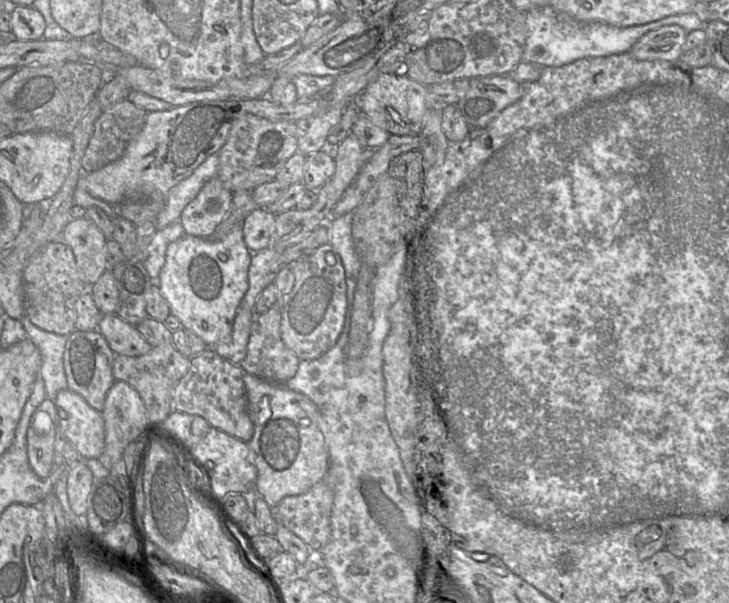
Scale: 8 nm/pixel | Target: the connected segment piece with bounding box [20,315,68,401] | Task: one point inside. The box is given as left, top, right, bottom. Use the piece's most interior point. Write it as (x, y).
(51, 345)

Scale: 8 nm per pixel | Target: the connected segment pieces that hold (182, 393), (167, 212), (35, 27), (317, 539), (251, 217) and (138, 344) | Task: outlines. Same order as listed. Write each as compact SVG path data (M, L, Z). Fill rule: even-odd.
M213 348L190 357L190 366L173 391L173 409L204 418L211 427L249 443L254 425L249 416L243 369L222 358Z
M214 153L189 177L173 186L166 196L165 207L155 221L156 231L180 221L184 208L196 197L207 181L217 176L218 169L219 155Z
M10 6L12 37L22 41L43 38L46 27L42 14L31 6Z
M321 480L303 494L284 497L273 511L277 521L301 538L311 550L321 550L331 533L330 516L333 500L332 487L326 480Z
M254 208L243 221L243 240L251 252L258 252L271 243L275 214L265 208Z
M104 314L99 322L98 331L115 355L141 356L152 348L138 332L136 326L116 314Z

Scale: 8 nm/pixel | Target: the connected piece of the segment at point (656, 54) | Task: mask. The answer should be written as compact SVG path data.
M678 25L662 26L643 35L630 52L638 60L677 60L686 35Z

